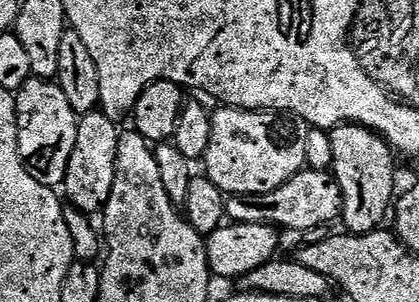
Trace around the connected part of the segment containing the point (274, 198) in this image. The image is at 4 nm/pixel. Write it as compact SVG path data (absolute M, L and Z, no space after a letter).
M303 167L296 176L288 179L276 191L271 193L236 193L225 198L225 216L234 223L264 223L279 230L295 229L306 233L309 229L318 229L340 213L338 185L329 172L321 169Z

